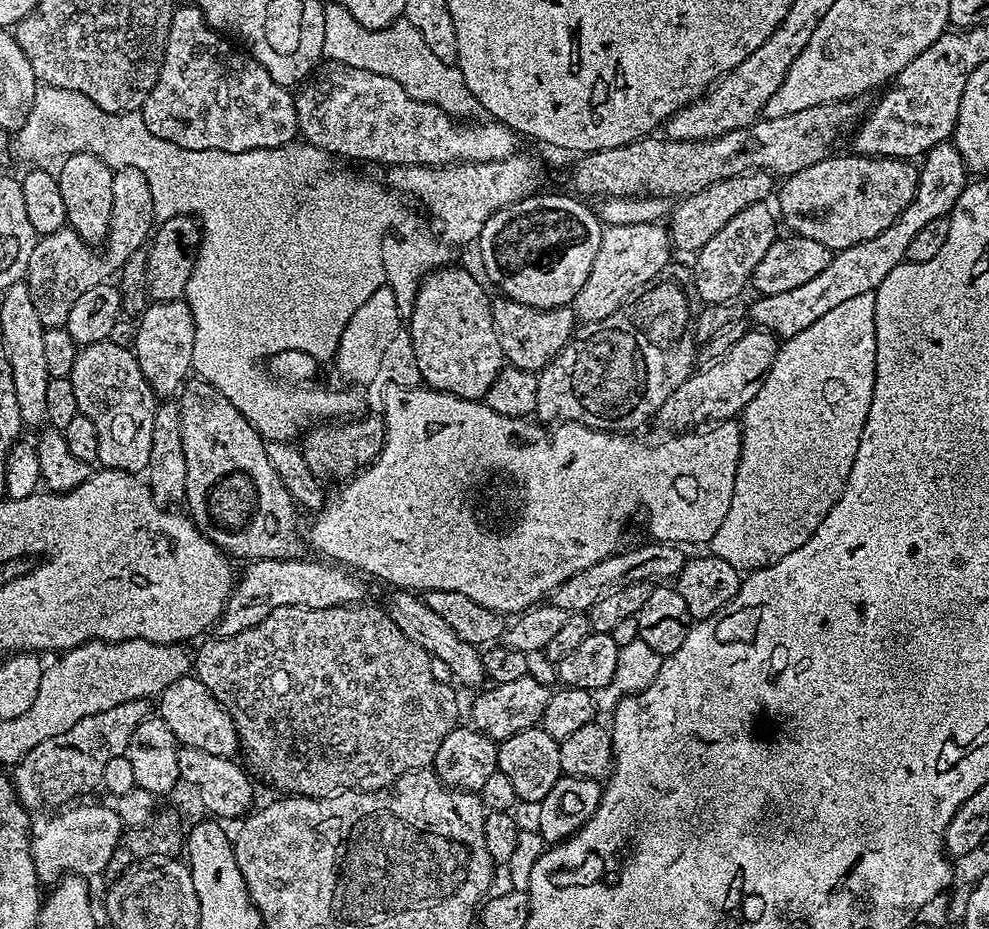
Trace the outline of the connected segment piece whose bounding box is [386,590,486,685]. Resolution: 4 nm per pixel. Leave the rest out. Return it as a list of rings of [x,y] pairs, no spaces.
[[[392,590],[389,593],[386,603],[388,617],[394,626],[398,626],[398,630],[402,630],[402,634],[406,634],[406,638],[410,638],[410,642],[422,646],[422,650],[426,650],[432,658],[442,658],[442,662],[450,666],[450,674],[457,685],[485,683],[484,658],[477,645],[462,642],[462,638],[450,630],[450,625],[438,614],[434,614],[430,606],[426,606],[423,595],[412,590]]]

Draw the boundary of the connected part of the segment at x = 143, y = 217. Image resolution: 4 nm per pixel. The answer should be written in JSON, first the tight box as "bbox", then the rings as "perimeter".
{"bbox":[26,166,154,328],"perimeter":[[[120,166],[113,171],[112,181],[114,182],[114,210],[110,214],[110,230],[104,253],[99,256],[99,251],[85,246],[84,240],[78,238],[78,234],[73,231],[67,233],[68,241],[64,244],[64,232],[55,232],[49,236],[41,236],[34,246],[34,254],[30,254],[28,263],[28,275],[26,283],[30,290],[30,298],[34,301],[34,310],[38,310],[38,318],[42,318],[44,328],[62,328],[68,323],[70,306],[78,302],[79,296],[86,294],[90,286],[98,286],[105,283],[123,266],[126,258],[130,257],[134,251],[145,247],[149,243],[154,232],[154,198],[150,198],[150,182],[146,182],[146,174],[138,170],[135,166]]]}

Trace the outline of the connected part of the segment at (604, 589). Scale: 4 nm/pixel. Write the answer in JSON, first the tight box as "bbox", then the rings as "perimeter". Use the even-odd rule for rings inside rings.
{"bbox":[550,542,686,614],"perimeter":[[[647,542],[637,548],[621,550],[614,556],[608,556],[594,566],[588,566],[586,570],[578,570],[574,578],[562,582],[550,597],[550,603],[566,610],[570,614],[586,614],[594,602],[606,598],[606,594],[614,594],[614,590],[622,590],[622,586],[631,584],[646,584],[653,586],[661,582],[675,581],[684,566],[686,559],[685,549],[679,544],[665,544],[663,542]]]}

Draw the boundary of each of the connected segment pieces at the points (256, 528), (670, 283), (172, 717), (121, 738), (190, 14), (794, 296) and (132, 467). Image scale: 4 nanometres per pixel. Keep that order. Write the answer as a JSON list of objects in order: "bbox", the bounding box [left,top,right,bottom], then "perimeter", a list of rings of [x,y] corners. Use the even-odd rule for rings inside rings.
[{"bbox":[178,383,301,561],"perimeter":[[[185,383],[178,396],[182,418],[182,450],[186,450],[184,498],[187,515],[206,539],[237,561],[297,559],[301,555],[300,532],[296,529],[298,504],[282,482],[274,462],[270,462],[264,437],[242,415],[238,406],[223,396],[214,384],[192,383]]]},{"bbox":[534,262,698,434],"perimeter":[[[670,262],[658,270],[658,274],[643,284],[635,296],[625,300],[614,314],[595,321],[593,332],[569,340],[567,346],[539,372],[534,413],[537,421],[581,424],[597,428],[599,432],[628,434],[643,420],[651,416],[653,419],[659,413],[662,402],[686,382],[698,364],[695,336],[698,304],[694,299],[696,288],[692,285],[692,269],[676,263]]]},{"bbox":[158,674,240,758],"perimeter":[[[189,674],[174,682],[158,697],[160,703],[159,719],[175,734],[177,741],[183,747],[197,748],[206,754],[218,754],[229,758],[237,755],[240,738],[236,735],[236,727],[228,711],[221,706],[202,686],[202,682],[195,675]]]},{"bbox":[10,700,149,810],"perimeter":[[[148,700],[122,702],[122,706],[110,706],[110,710],[102,710],[102,714],[90,714],[70,726],[70,730],[38,742],[38,746],[27,752],[10,772],[20,805],[29,810],[60,810],[80,798],[75,796],[97,787],[102,778],[102,769],[113,758],[127,753],[128,743],[136,733],[136,727],[149,719],[148,706]]]},{"bbox":[142,2,300,152],"perimeter":[[[192,2],[181,8],[180,5],[173,7],[172,25],[160,73],[142,111],[146,130],[150,130],[154,138],[174,142],[174,146],[182,146],[186,150],[245,152],[255,148],[281,148],[283,144],[293,143],[300,131],[295,95],[274,82],[251,52],[211,28],[202,10]]]},{"bbox":[750,142,970,338],"perimeter":[[[952,142],[939,144],[929,152],[925,152],[919,170],[918,190],[910,206],[902,210],[894,226],[882,230],[878,238],[858,242],[858,246],[850,246],[846,250],[835,253],[830,266],[826,266],[822,274],[810,278],[810,282],[806,282],[803,286],[786,290],[782,294],[756,298],[752,308],[750,304],[750,320],[752,316],[753,322],[756,323],[753,325],[772,333],[777,338],[802,334],[806,326],[814,326],[814,322],[818,322],[822,314],[834,310],[834,306],[839,306],[850,298],[858,298],[858,294],[875,292],[882,278],[886,278],[886,274],[890,274],[894,266],[905,263],[906,250],[909,249],[910,242],[917,237],[918,230],[924,229],[925,225],[935,219],[947,217],[958,202],[962,190],[970,182],[970,173],[964,165],[962,154],[958,154],[955,143]]]},{"bbox":[70,339,158,474],"perimeter":[[[106,339],[97,344],[83,345],[74,358],[74,370],[70,377],[74,386],[74,398],[78,398],[80,415],[90,418],[98,430],[98,464],[100,468],[113,468],[119,472],[140,474],[150,462],[150,438],[154,431],[154,414],[158,397],[146,382],[131,348],[116,346]]]}]

